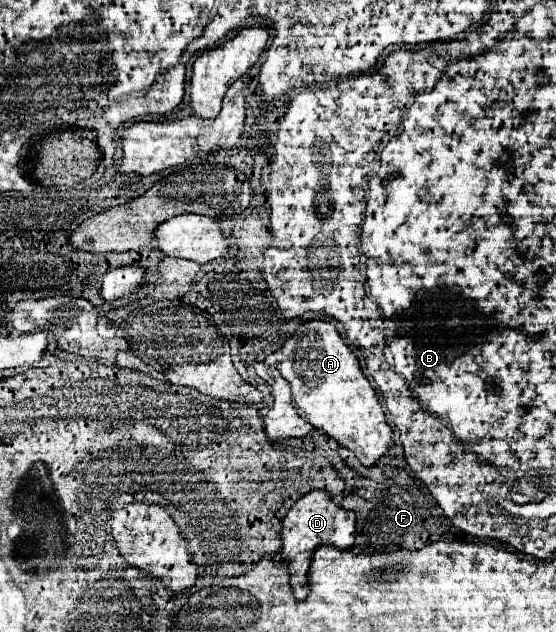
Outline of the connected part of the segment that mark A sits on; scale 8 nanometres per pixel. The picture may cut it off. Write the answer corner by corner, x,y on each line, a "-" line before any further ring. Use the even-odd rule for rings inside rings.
315,319
301,323
295,335
277,353
269,355
265,363
279,369
291,385
293,401
305,421
333,437
341,447
351,449
365,467
375,465
387,453
393,429
385,421
377,391
363,375
359,359
345,345
331,321

